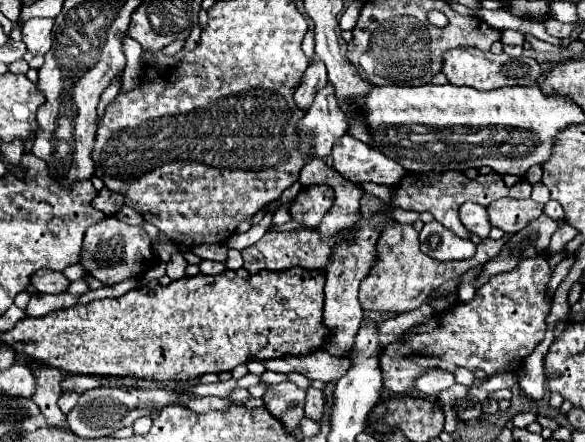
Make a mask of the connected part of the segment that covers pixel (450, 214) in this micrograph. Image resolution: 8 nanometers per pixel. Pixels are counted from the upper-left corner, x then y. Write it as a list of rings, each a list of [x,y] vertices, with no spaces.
[[[443,171],[443,173],[429,173],[431,183],[427,183],[427,177],[421,177],[417,183],[409,183],[415,175],[407,175],[399,185],[393,187],[393,195],[389,201],[383,201],[383,205],[391,209],[415,209],[419,213],[429,211],[439,223],[443,223],[447,229],[455,231],[459,237],[469,237],[469,231],[459,220],[459,207],[465,201],[473,201],[477,205],[489,207],[491,201],[501,199],[501,197],[515,197],[515,199],[527,199],[531,197],[531,183],[527,179],[519,179],[515,185],[507,187],[503,177],[499,173],[489,173],[489,175],[479,175],[477,179],[465,177],[461,171]]]

